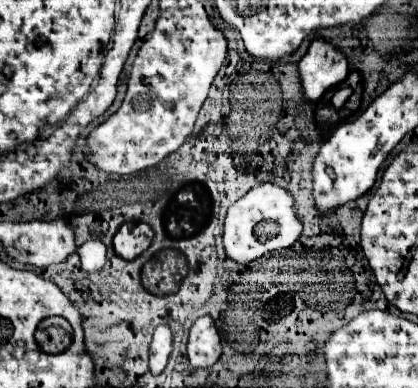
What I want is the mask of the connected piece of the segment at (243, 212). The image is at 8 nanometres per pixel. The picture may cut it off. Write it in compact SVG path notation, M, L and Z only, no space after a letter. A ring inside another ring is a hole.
M258 185L228 209L224 219L224 251L236 263L250 263L270 251L294 245L300 233L302 223L294 217L290 195L276 185Z

